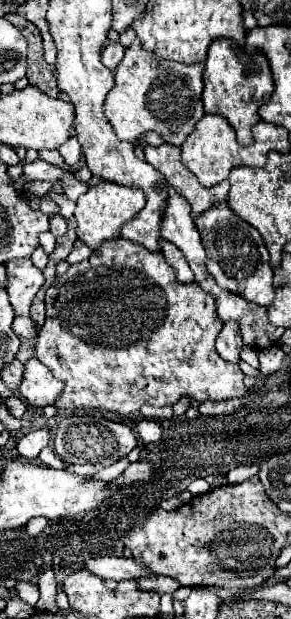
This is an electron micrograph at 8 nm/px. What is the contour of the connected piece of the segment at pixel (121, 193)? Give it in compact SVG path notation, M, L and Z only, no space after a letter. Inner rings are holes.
M101 181L99 185L91 187L81 199L77 201L75 221L77 221L77 239L81 239L91 251L97 251L99 245L105 241L113 241L121 237L121 227L133 219L145 207L145 195L141 189L123 187L117 183Z

